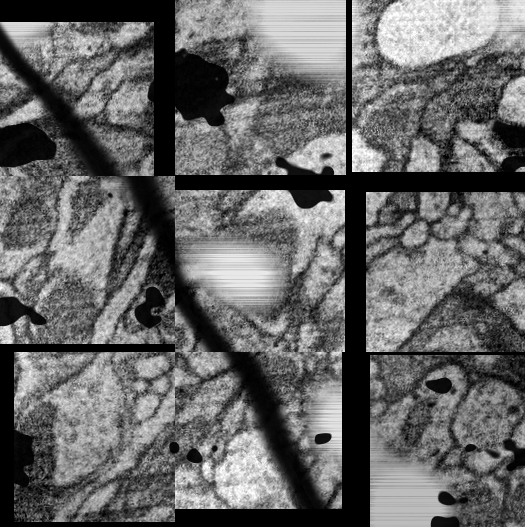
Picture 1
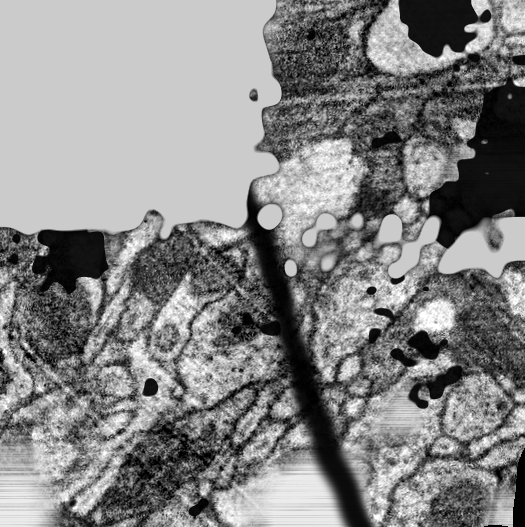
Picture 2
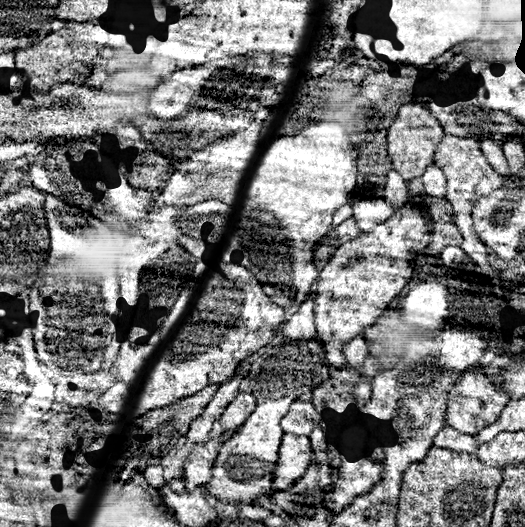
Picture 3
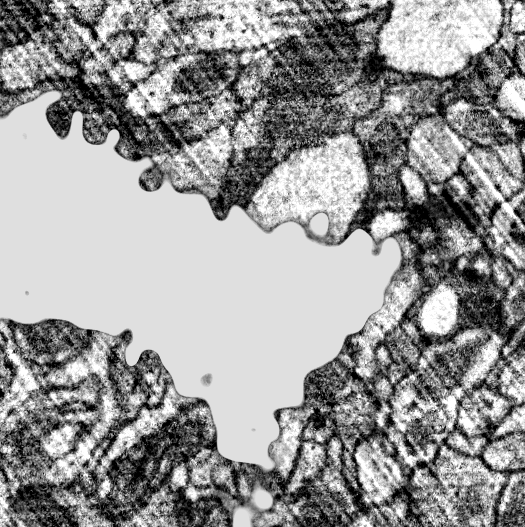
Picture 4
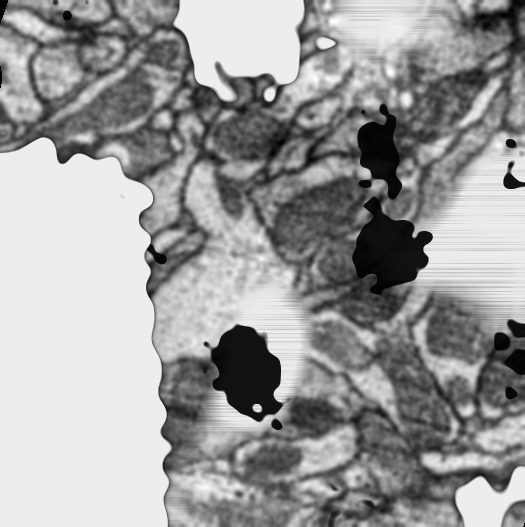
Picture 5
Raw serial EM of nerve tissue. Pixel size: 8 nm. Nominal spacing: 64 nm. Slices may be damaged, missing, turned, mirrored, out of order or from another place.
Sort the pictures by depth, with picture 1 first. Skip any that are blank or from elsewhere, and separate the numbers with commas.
1, 2, 3, 4, 5

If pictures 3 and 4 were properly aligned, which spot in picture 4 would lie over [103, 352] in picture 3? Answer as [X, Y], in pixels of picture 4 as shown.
[80, 342]

